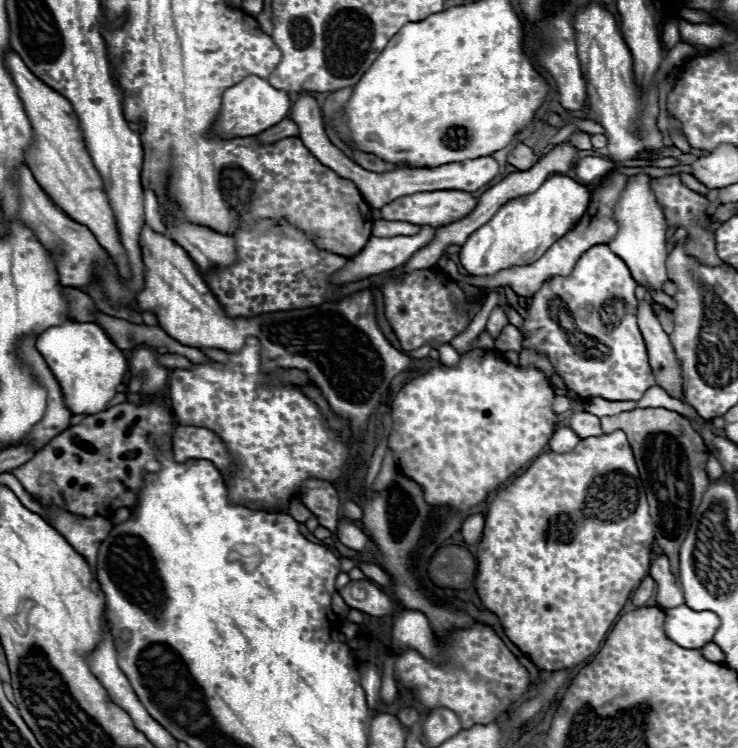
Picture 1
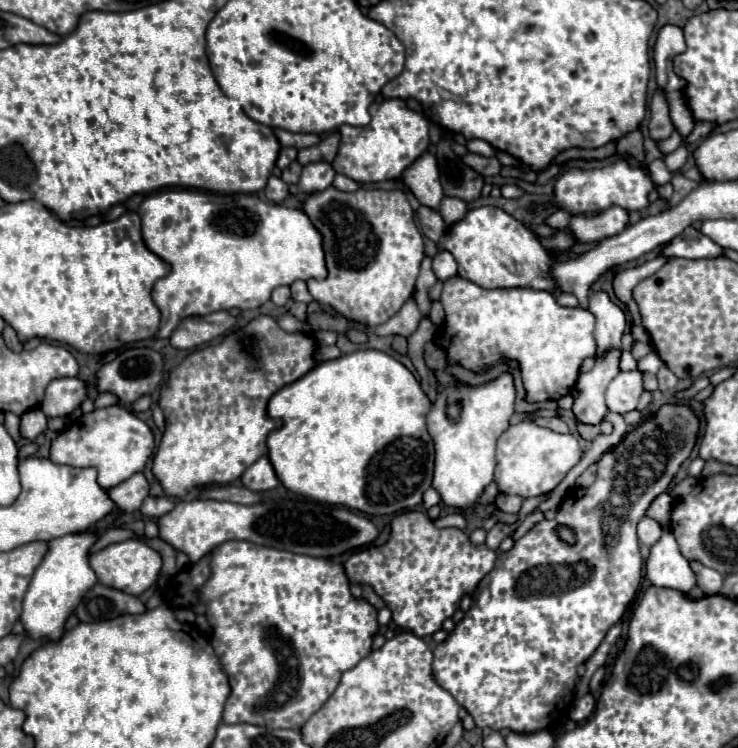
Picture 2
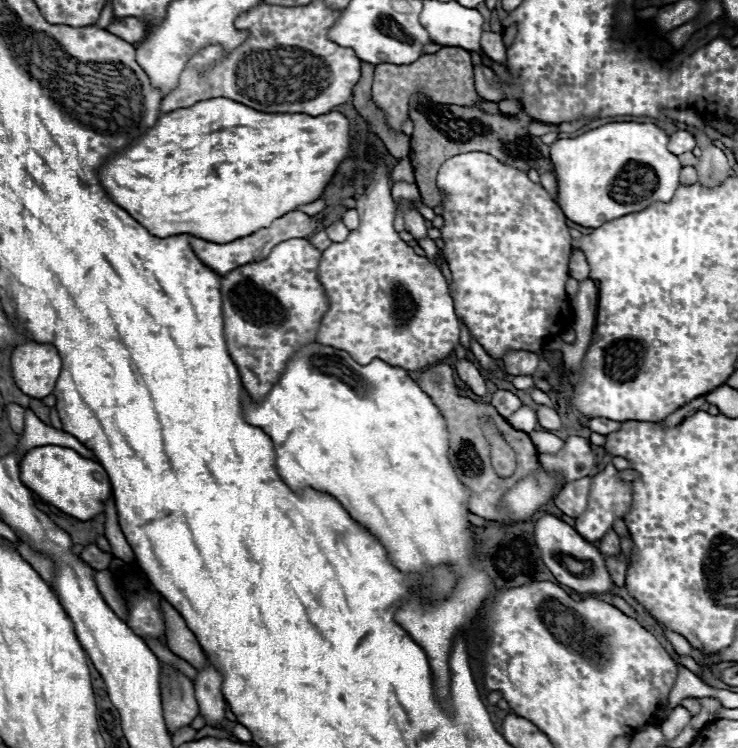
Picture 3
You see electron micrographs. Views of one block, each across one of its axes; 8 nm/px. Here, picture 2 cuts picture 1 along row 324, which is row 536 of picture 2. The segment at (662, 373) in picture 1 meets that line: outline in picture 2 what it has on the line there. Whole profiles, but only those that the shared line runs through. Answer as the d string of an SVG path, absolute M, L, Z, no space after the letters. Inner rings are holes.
M644 516L640 520L640 524L638 524L638 538L640 538L640 542L650 548L652 544L656 544L660 540L660 536L662 536L662 526L656 520Z

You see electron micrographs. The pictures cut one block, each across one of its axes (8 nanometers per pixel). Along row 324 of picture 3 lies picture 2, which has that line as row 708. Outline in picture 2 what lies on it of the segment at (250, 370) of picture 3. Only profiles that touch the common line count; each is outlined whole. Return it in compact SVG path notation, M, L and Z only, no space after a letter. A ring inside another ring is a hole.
M232 540L232 542L224 542L218 548L212 550L210 554L210 578L200 586L200 600L206 606L206 620L212 626L212 648L216 652L216 656L220 658L224 672L230 676L230 686L232 686L232 694L224 706L224 722L226 724L254 724L254 726L266 726L266 728L302 728L306 724L306 720L320 710L320 706L330 698L330 694L336 690L340 676L354 668L364 656L368 656L372 652L372 640L378 632L378 610L368 604L364 598L354 598L350 592L350 582L348 576L344 572L344 566L328 560L328 558L310 558L310 556L302 556L302 554L294 554L288 550L276 550L276 548L266 548L266 546L258 546L252 542L242 542L242 540Z

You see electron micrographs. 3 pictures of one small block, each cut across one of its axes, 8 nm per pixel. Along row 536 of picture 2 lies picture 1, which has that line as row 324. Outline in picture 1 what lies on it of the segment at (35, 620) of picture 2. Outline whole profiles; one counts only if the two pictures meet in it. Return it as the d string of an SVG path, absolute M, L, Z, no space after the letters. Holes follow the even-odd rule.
M68 320L60 326L46 328L38 340L36 350L44 356L46 364L60 382L64 402L74 414L98 414L116 396L116 386L128 372L124 354L110 342L104 330L94 322Z

